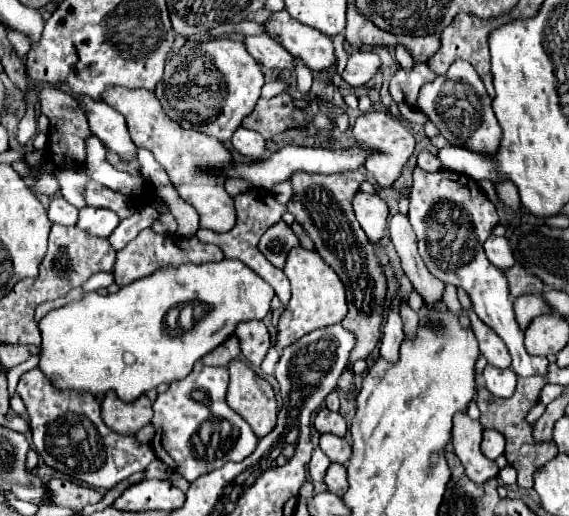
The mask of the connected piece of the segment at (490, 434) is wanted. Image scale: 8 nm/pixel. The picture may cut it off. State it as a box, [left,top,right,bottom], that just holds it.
[482,429,504,459]

